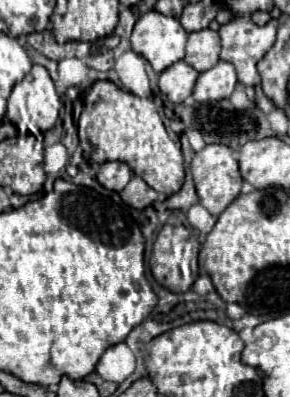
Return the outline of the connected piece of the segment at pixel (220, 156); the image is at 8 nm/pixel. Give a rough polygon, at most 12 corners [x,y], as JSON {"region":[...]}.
{"region":[[207,144],[191,162],[199,204],[219,216],[239,196],[238,161]]}

